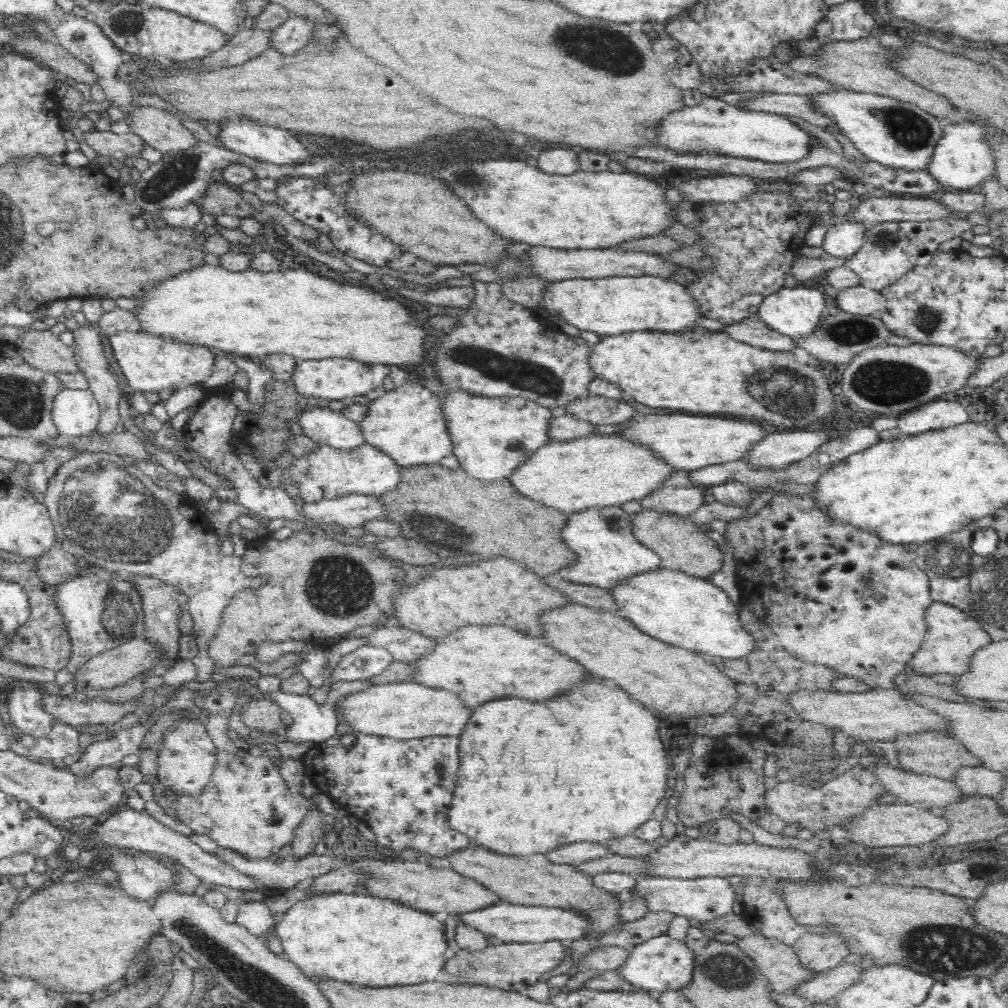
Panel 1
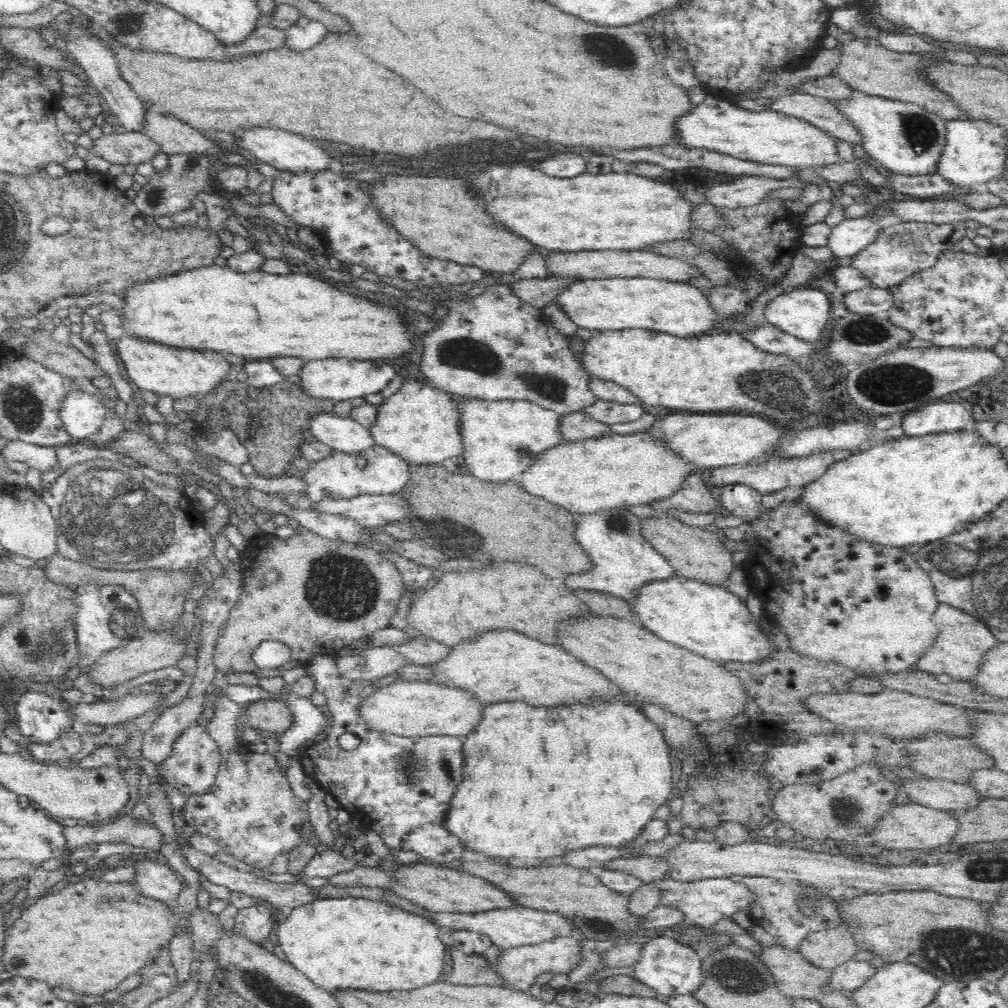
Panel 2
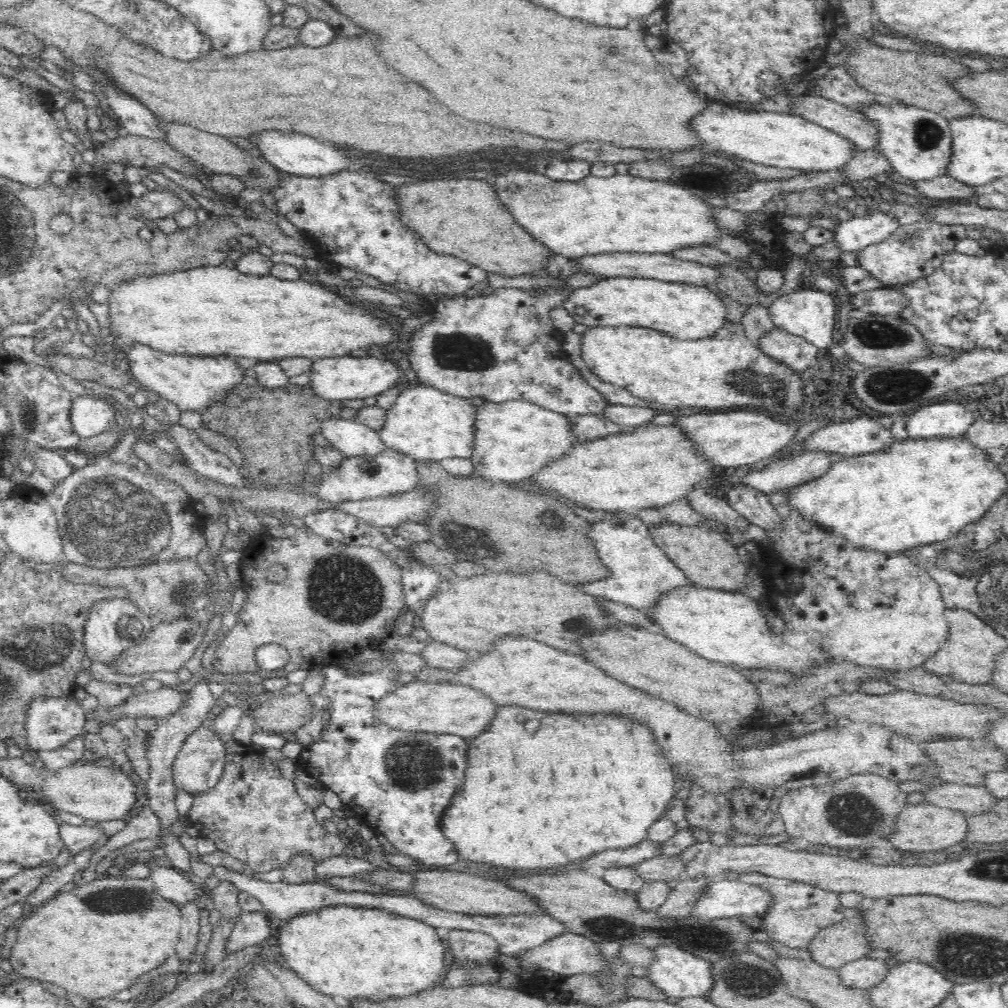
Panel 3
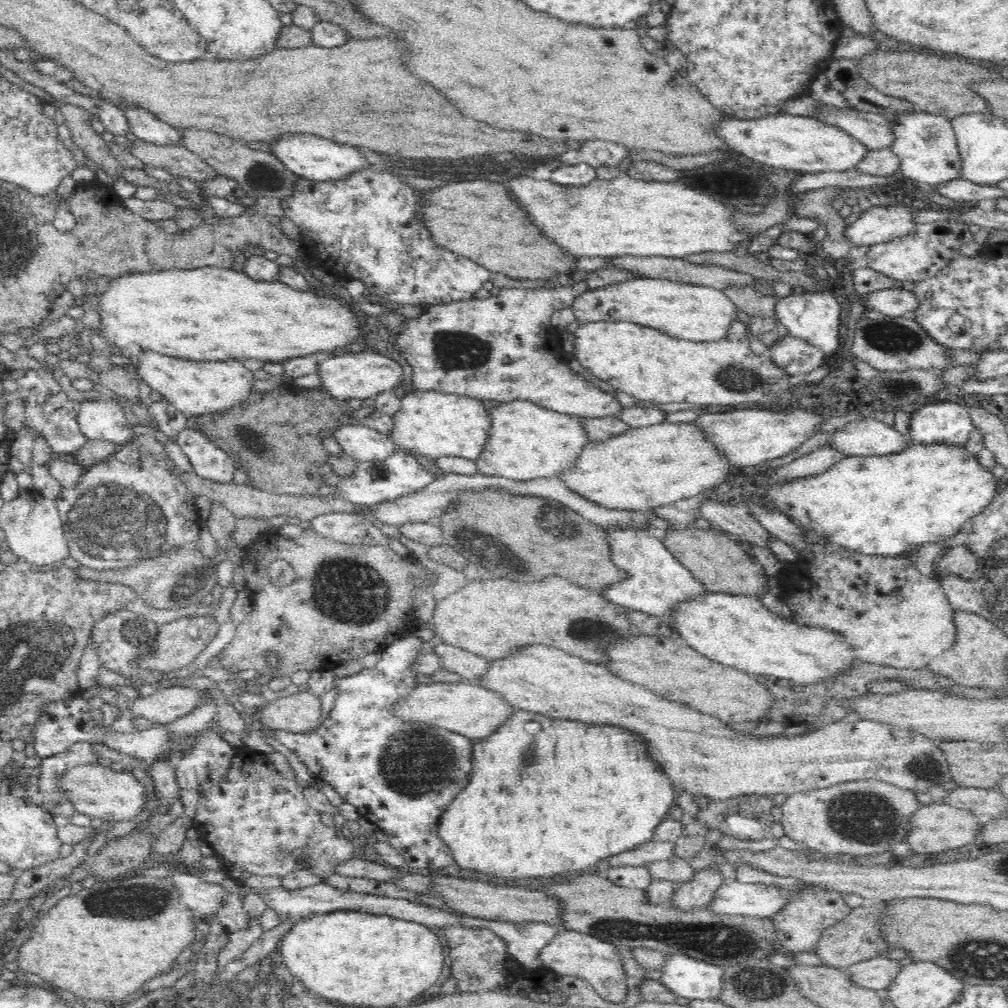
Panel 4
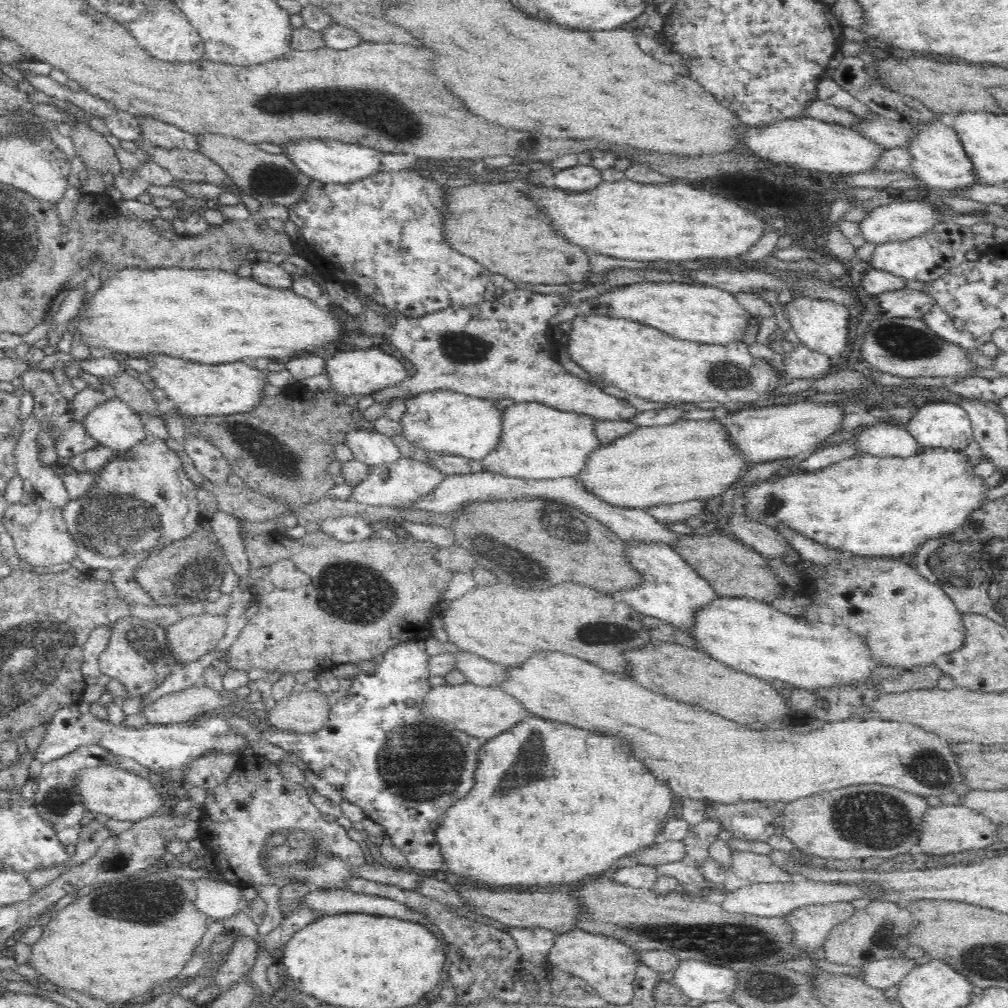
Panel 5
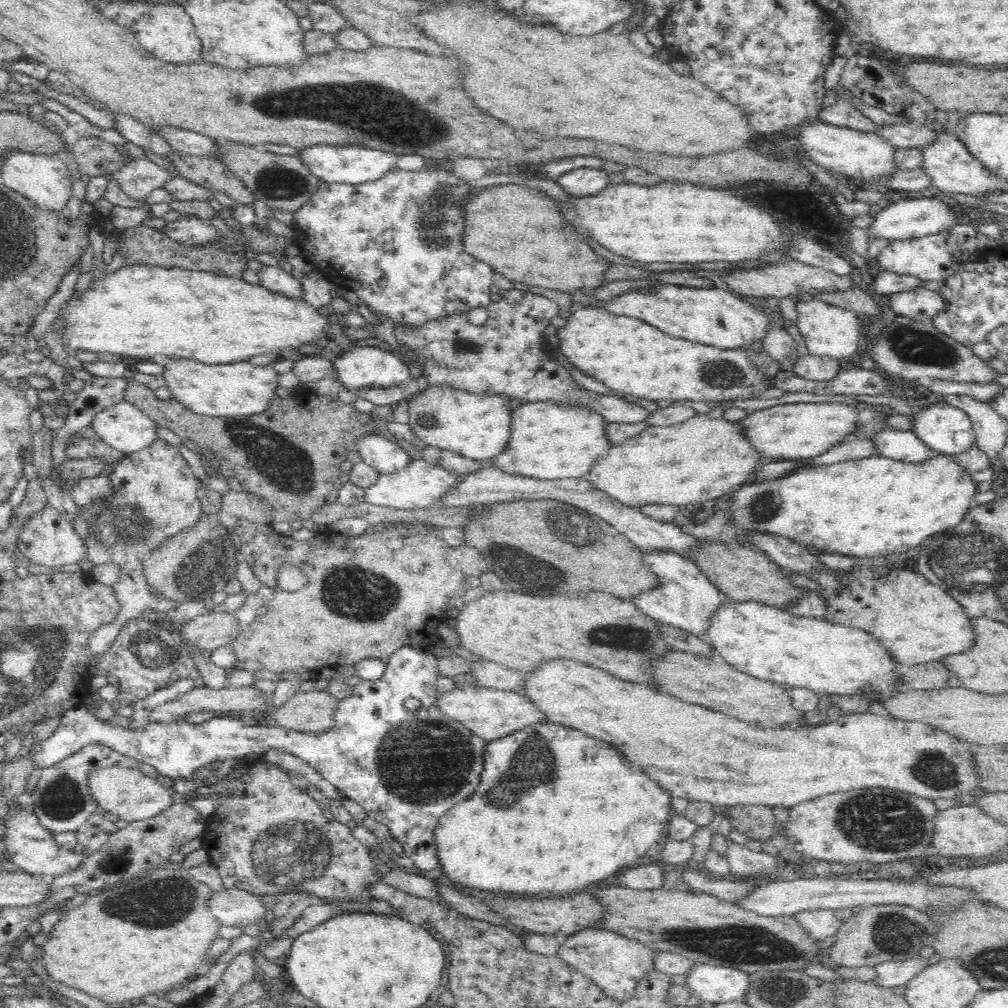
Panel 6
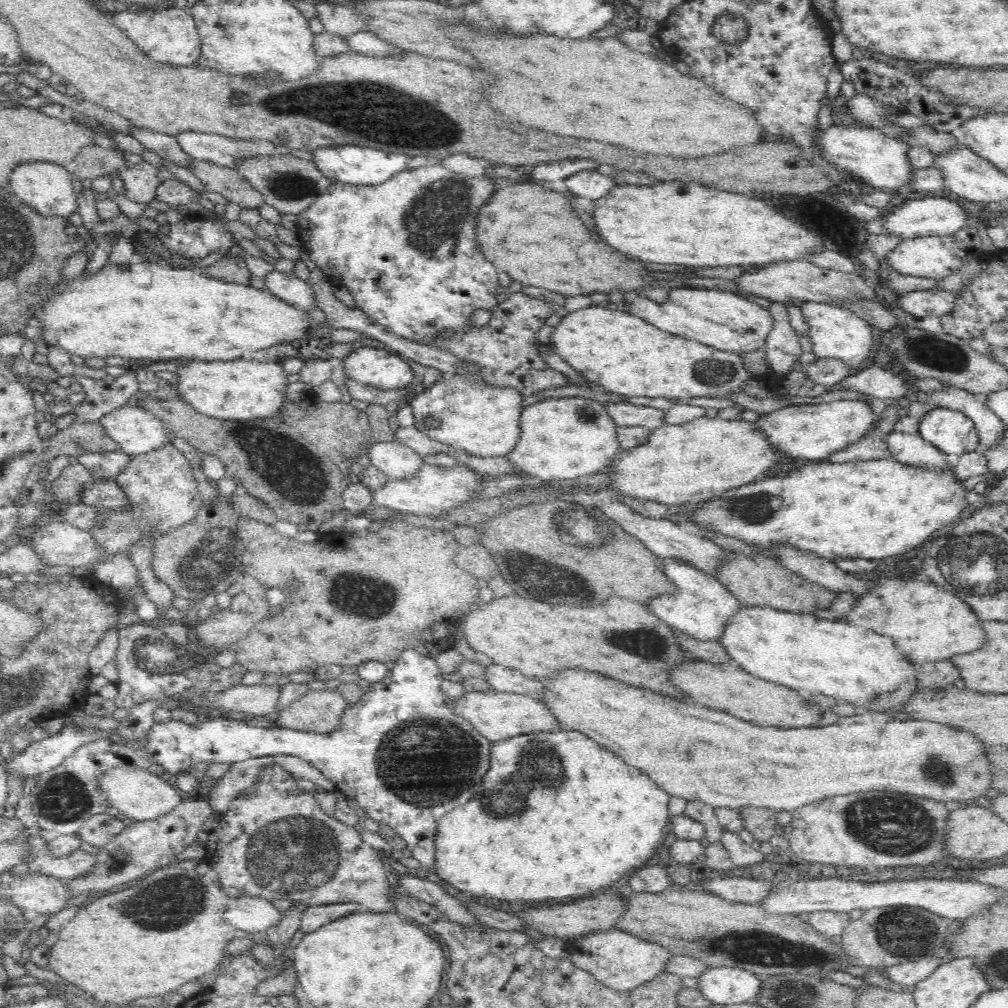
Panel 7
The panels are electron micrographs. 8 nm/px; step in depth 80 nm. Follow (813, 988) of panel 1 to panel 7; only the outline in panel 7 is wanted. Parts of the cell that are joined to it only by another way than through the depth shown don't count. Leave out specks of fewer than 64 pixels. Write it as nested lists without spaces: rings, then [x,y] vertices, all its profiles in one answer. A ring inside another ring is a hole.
[[[938,958],[921,959],[919,962],[906,962],[894,967],[883,968],[885,976],[901,986],[912,988],[932,976],[940,968]]]

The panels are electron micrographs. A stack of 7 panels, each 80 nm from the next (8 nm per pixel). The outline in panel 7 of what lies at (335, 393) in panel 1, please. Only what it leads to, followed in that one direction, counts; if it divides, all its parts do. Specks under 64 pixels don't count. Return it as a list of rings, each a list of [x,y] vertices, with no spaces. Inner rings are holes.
[[[359,348],[343,360],[346,379],[372,385],[378,390],[404,390],[416,379],[412,368],[388,350]]]

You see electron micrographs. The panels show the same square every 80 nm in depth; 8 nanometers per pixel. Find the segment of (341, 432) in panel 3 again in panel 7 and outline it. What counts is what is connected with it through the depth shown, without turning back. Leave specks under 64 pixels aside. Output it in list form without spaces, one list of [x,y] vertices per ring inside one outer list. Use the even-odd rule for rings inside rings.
[[[372,442],[369,462],[374,464],[392,481],[412,481],[423,470],[424,457],[414,452],[408,445],[394,442]]]

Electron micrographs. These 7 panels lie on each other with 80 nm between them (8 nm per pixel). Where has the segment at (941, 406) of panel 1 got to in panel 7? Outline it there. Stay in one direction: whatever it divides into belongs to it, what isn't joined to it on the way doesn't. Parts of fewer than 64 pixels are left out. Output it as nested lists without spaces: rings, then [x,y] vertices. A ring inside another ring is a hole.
[[[939,407],[922,417],[920,435],[951,457],[976,450],[979,442],[973,420],[964,414]]]

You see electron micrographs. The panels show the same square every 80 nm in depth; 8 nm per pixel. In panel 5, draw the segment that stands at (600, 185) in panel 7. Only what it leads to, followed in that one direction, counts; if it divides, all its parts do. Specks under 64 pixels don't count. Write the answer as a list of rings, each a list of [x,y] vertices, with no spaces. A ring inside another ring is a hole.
[[[588,165],[560,170],[560,174],[555,174],[555,186],[569,193],[590,192],[602,182],[602,172]]]

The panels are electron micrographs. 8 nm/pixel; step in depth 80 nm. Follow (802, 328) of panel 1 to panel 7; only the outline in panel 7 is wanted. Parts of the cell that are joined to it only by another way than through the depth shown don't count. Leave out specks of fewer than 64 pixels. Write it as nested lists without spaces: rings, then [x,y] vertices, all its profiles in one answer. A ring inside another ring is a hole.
[[[804,302],[800,308],[806,322],[810,324],[810,341],[812,352],[820,359],[836,358],[842,360],[848,367],[867,368],[872,364],[874,357],[874,328],[863,318],[860,318],[850,308],[840,308],[836,305],[824,304],[822,302]]]

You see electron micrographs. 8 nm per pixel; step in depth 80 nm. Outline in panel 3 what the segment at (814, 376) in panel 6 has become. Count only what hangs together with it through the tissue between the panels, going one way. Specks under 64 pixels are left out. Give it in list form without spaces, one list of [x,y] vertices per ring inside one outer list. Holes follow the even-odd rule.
[[[774,327],[758,339],[760,350],[768,357],[786,365],[794,373],[803,373],[816,364],[818,348],[804,338]]]

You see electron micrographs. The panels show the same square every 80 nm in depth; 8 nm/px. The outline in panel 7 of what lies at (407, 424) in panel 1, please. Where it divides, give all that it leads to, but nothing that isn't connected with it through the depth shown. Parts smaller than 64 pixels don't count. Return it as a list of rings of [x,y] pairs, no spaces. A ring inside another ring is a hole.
[[[467,376],[440,378],[430,388],[422,390],[411,404],[416,419],[416,428],[434,440],[450,444],[460,450],[481,457],[508,456],[522,440],[522,414],[525,396],[516,387],[490,385],[484,379]]]

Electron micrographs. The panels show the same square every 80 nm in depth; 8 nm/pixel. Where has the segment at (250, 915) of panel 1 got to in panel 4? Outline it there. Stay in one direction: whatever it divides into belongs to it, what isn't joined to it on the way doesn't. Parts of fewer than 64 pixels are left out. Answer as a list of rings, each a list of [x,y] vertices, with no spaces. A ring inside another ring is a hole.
[[[250,918],[249,928],[229,933],[230,940],[219,957],[219,970],[224,969],[228,964],[235,962],[236,958],[246,953],[263,932],[259,921]]]

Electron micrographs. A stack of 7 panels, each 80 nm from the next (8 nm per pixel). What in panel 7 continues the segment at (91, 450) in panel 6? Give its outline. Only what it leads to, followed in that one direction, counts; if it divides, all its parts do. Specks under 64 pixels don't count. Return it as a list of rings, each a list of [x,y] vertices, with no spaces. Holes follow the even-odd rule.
[[[122,451],[102,452],[102,454],[90,452],[89,454],[84,454],[79,459],[79,463],[87,468],[88,473],[92,475],[95,482],[116,482],[126,468],[130,466],[130,460],[132,460],[130,455]]]

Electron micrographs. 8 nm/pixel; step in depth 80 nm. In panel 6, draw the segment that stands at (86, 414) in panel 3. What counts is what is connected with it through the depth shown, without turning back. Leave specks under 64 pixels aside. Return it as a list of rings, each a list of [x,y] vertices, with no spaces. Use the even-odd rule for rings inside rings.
[[[123,400],[96,414],[90,426],[100,440],[127,455],[150,448],[160,438],[158,425],[140,408]]]

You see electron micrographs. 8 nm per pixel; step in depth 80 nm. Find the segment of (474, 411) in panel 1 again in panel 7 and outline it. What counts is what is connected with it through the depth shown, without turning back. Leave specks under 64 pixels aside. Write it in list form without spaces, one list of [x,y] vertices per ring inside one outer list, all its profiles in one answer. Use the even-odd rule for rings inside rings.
[[[547,398],[525,408],[522,414],[522,440],[510,454],[508,459],[516,463],[519,470],[526,472],[542,481],[562,481],[588,477],[595,473],[604,474],[614,464],[614,460],[620,456],[623,448],[618,439],[618,424],[608,414],[605,404],[592,398]]]

